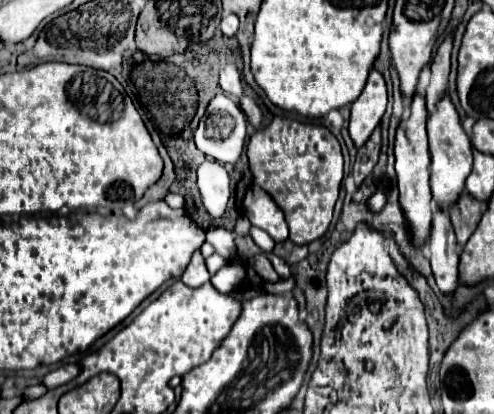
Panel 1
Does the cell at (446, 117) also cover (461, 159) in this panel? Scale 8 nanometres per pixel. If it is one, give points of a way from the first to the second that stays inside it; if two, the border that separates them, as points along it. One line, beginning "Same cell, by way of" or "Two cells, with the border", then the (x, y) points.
Same cell, by way of (457, 138)

